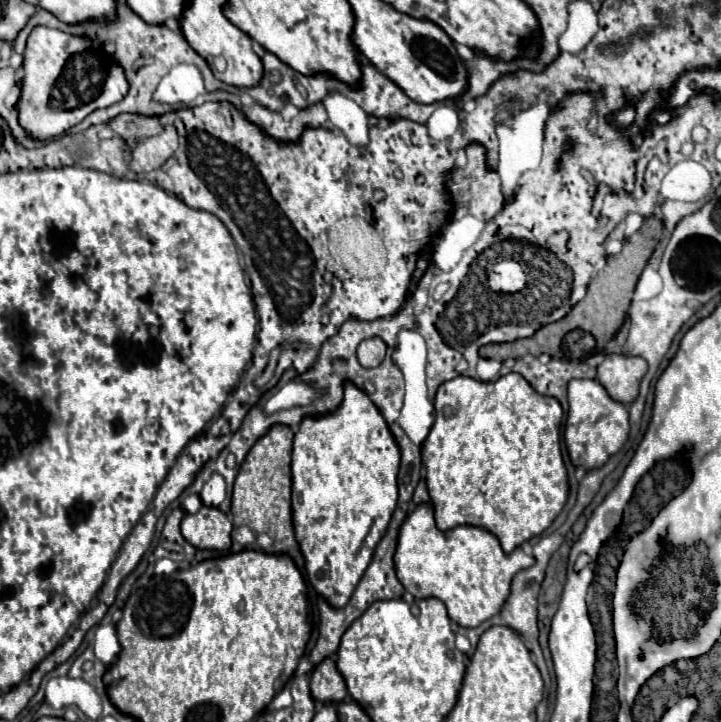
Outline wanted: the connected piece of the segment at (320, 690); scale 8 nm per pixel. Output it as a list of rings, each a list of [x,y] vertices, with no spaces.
[[[327,658],[311,672],[311,694],[317,702],[339,702],[347,696],[347,686],[337,664]]]

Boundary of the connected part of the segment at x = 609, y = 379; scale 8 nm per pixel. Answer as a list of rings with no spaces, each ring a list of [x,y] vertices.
[[[607,354],[597,368],[597,380],[609,396],[621,404],[631,404],[639,394],[639,382],[647,372],[647,360],[629,354]]]

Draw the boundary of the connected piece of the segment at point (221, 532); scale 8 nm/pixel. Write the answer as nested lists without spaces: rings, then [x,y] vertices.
[[[201,506],[195,514],[185,514],[181,522],[181,534],[189,544],[211,550],[229,550],[231,528],[227,516],[211,506]]]

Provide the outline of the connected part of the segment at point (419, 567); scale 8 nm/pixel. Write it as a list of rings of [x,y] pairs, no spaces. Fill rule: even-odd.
[[[417,504],[399,528],[395,546],[395,572],[399,582],[417,600],[435,596],[449,612],[449,618],[465,628],[475,628],[487,618],[495,616],[505,598],[509,596],[511,578],[535,564],[533,556],[527,556],[523,548],[515,548],[511,554],[501,550],[495,534],[479,526],[455,526],[447,534],[435,524],[433,506]]]

